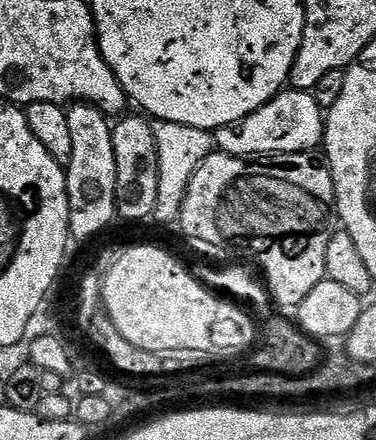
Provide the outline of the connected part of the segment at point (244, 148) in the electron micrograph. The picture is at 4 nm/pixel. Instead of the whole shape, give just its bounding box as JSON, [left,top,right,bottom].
[213,89,326,157]

